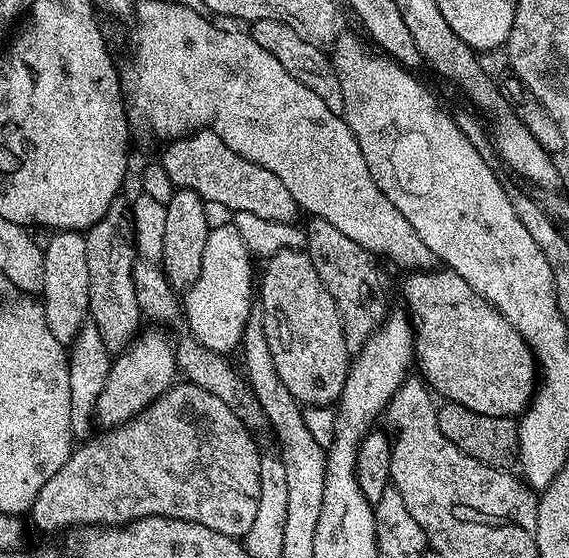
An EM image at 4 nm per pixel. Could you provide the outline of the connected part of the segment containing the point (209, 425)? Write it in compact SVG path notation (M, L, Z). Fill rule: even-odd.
M182 380L170 387L166 393L156 399L143 414L137 414L132 420L128 420L119 426L111 426L101 431L102 435L91 437L83 441L82 446L71 453L69 460L40 488L40 492L34 497L34 501L28 511L29 517L34 517L34 522L42 530L62 530L65 526L73 528L89 528L92 526L124 526L133 522L136 518L148 516L164 516L165 518L179 518L196 524L204 524L204 528L213 528L215 532L224 532L224 536L232 536L239 540L245 539L246 533L252 528L252 520L256 520L256 508L260 500L260 460L262 454L254 443L248 427L242 423L243 419L235 414L224 400L212 396L212 392L204 392L204 388L194 386L191 382Z

